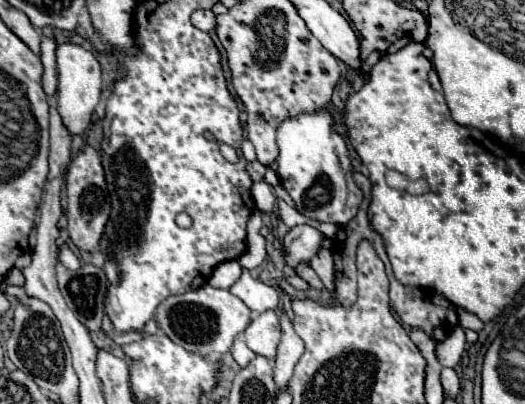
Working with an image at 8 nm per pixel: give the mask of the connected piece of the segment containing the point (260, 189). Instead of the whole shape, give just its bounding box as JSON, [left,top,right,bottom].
[250,182,278,212]

